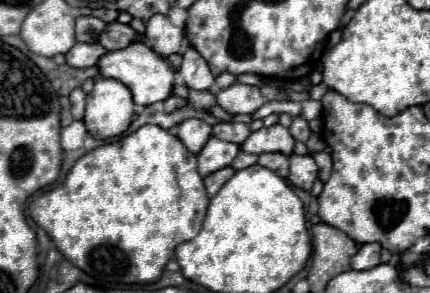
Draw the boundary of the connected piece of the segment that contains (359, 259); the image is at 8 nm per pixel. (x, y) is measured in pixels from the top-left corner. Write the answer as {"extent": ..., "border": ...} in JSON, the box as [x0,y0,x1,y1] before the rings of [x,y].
{"extent":[352,243,380,271],"border":[[[368,243],[358,249],[358,253],[352,257],[352,269],[354,271],[366,271],[380,265],[380,245]]]}

